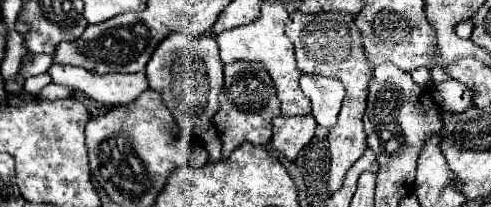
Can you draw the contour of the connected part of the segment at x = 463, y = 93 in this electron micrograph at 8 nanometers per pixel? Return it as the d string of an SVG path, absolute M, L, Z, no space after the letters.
M448 78L446 82L438 84L436 90L432 90L432 98L438 102L442 112L464 112L470 106L474 106L474 96L470 86Z

